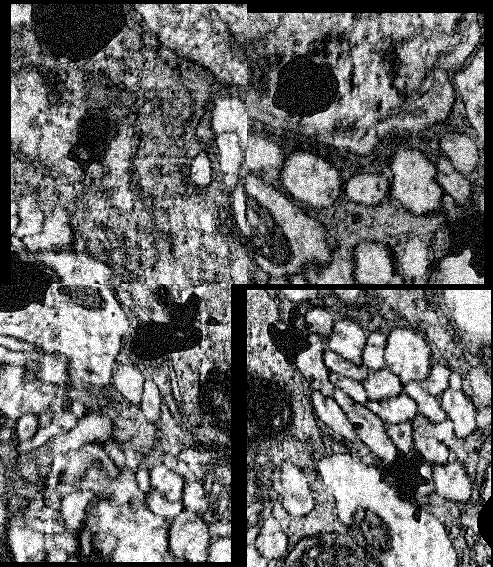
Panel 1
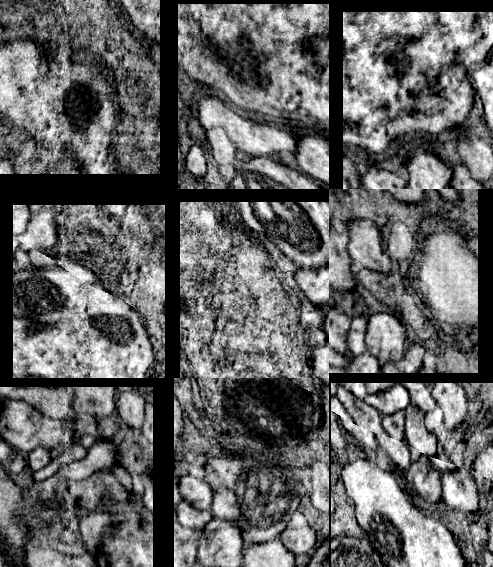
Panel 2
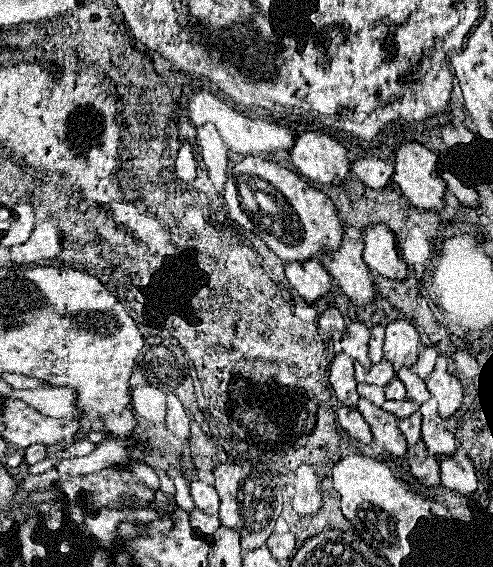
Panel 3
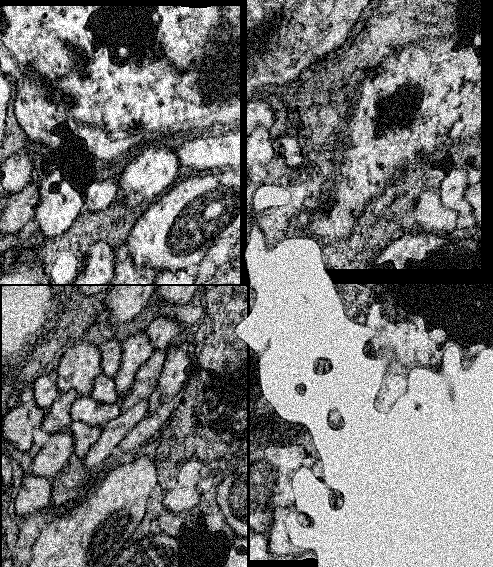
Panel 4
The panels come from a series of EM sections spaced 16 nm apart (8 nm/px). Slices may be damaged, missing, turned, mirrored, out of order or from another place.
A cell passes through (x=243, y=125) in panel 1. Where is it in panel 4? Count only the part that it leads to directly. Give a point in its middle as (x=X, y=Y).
(x=203, y=154)

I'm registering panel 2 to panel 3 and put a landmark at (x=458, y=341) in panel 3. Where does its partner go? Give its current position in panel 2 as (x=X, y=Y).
(x=447, y=340)

